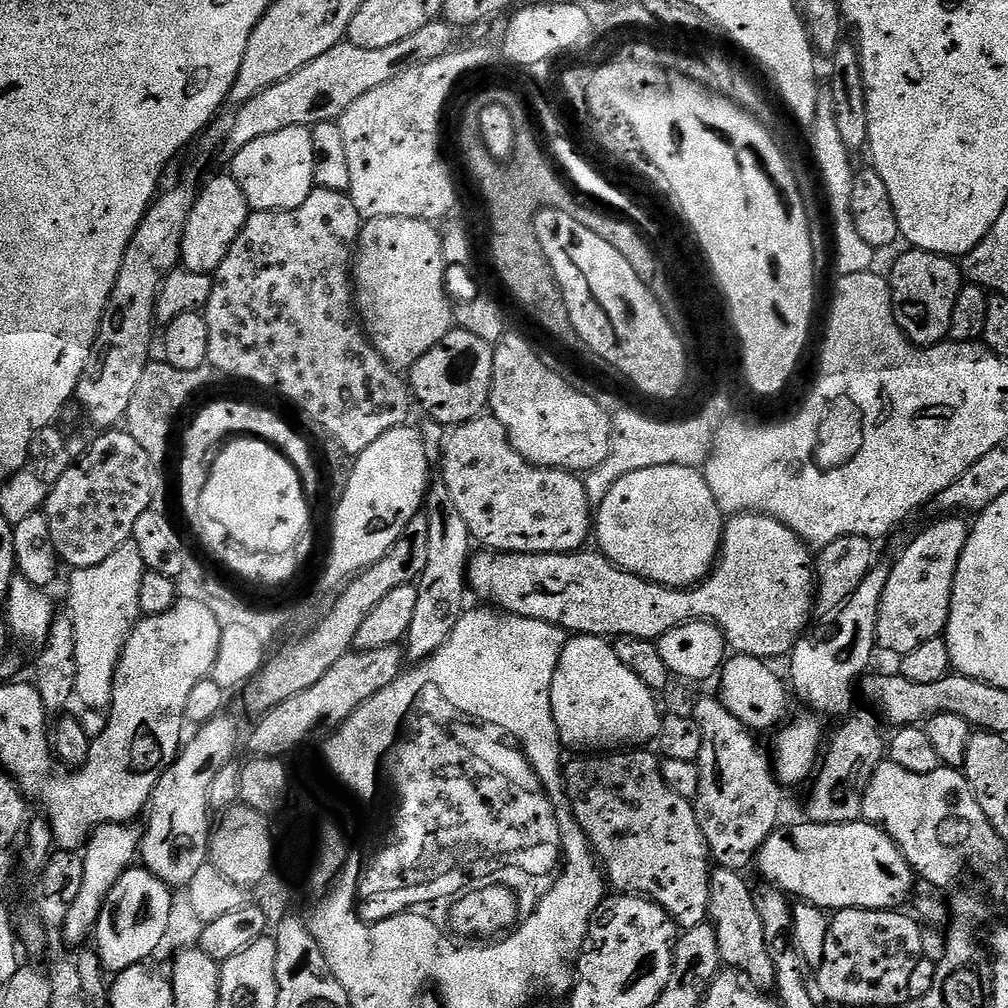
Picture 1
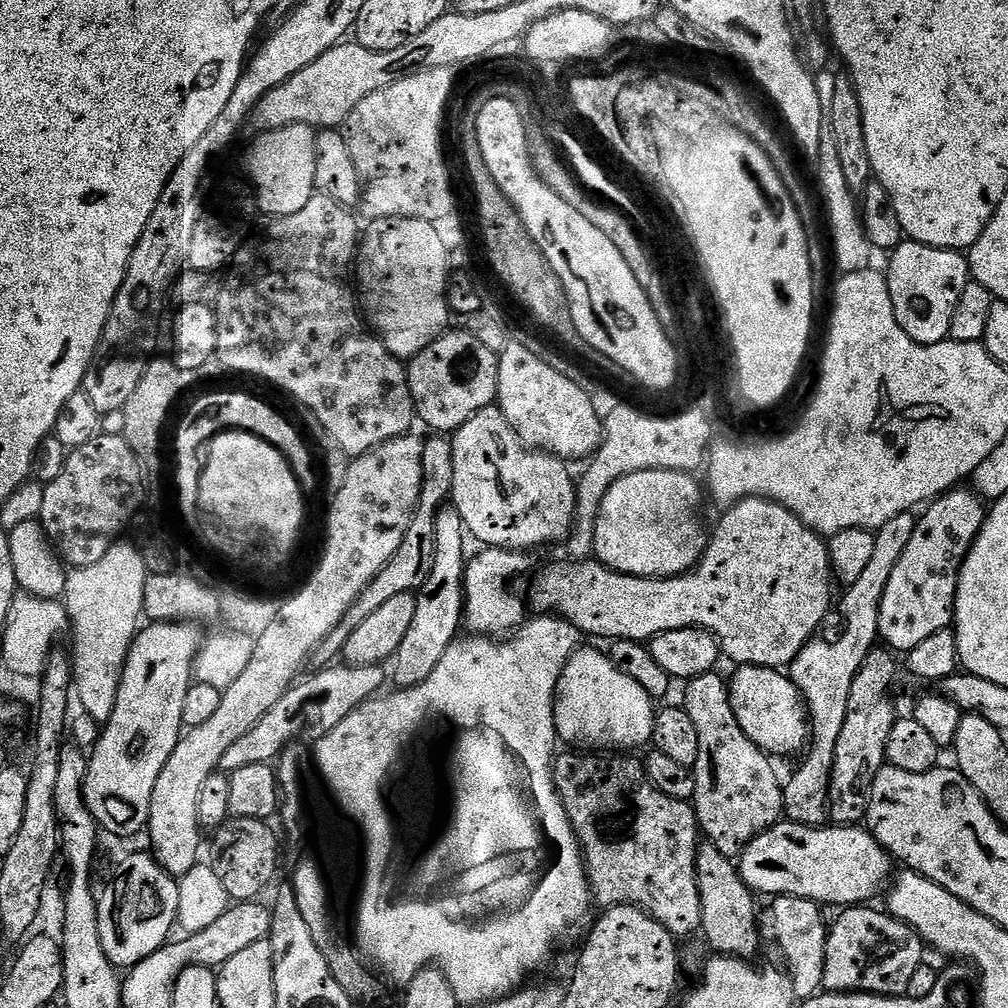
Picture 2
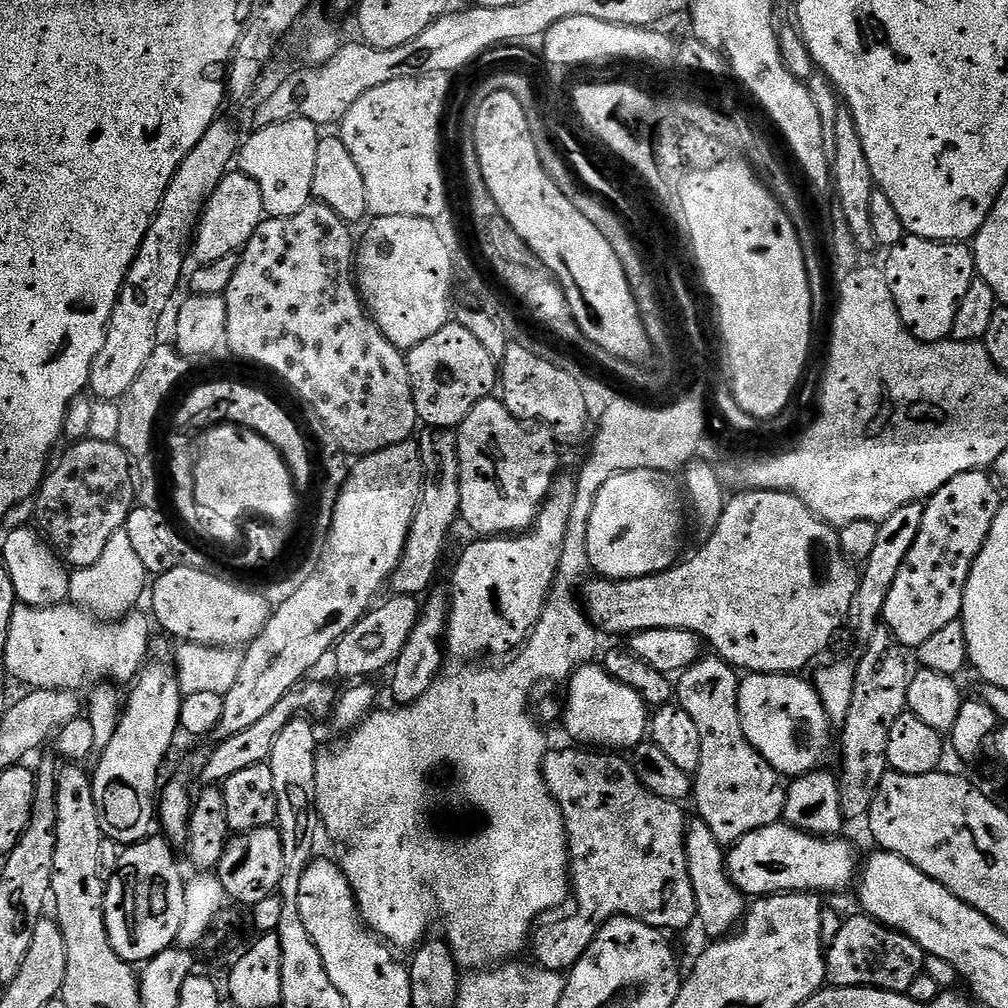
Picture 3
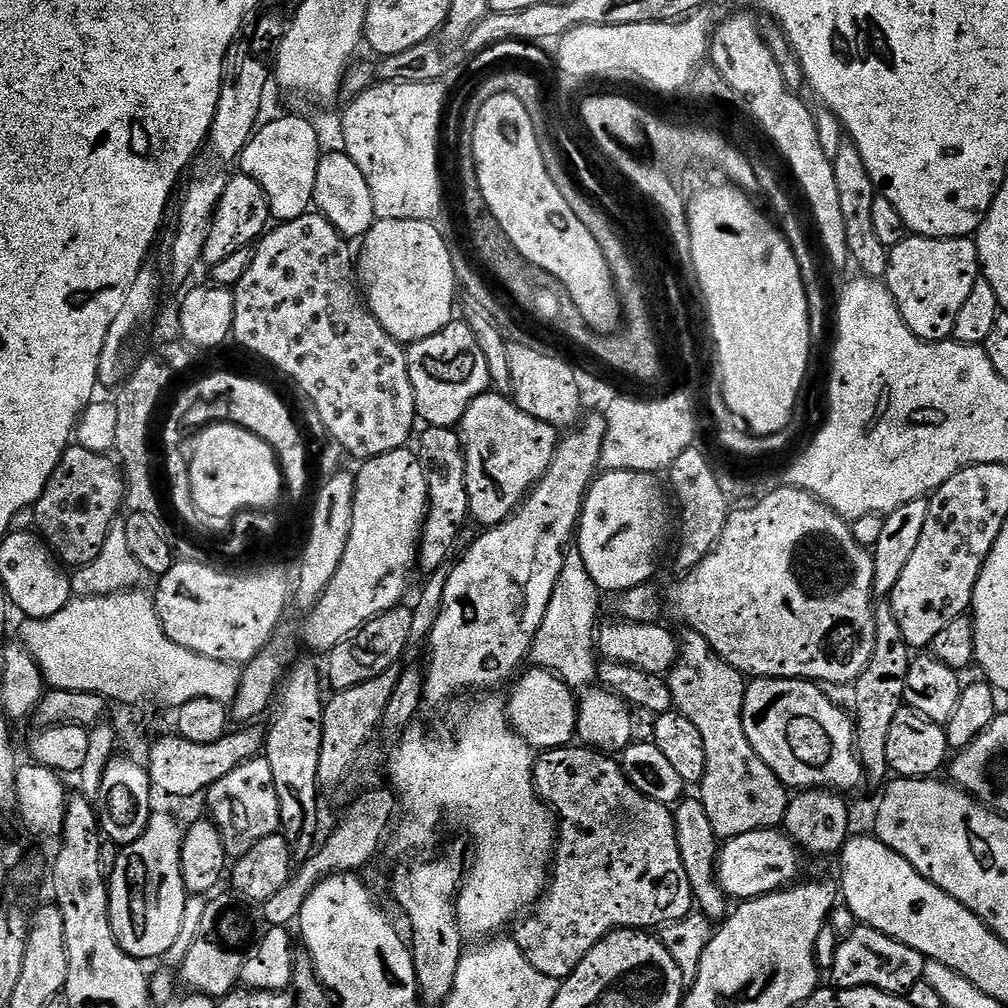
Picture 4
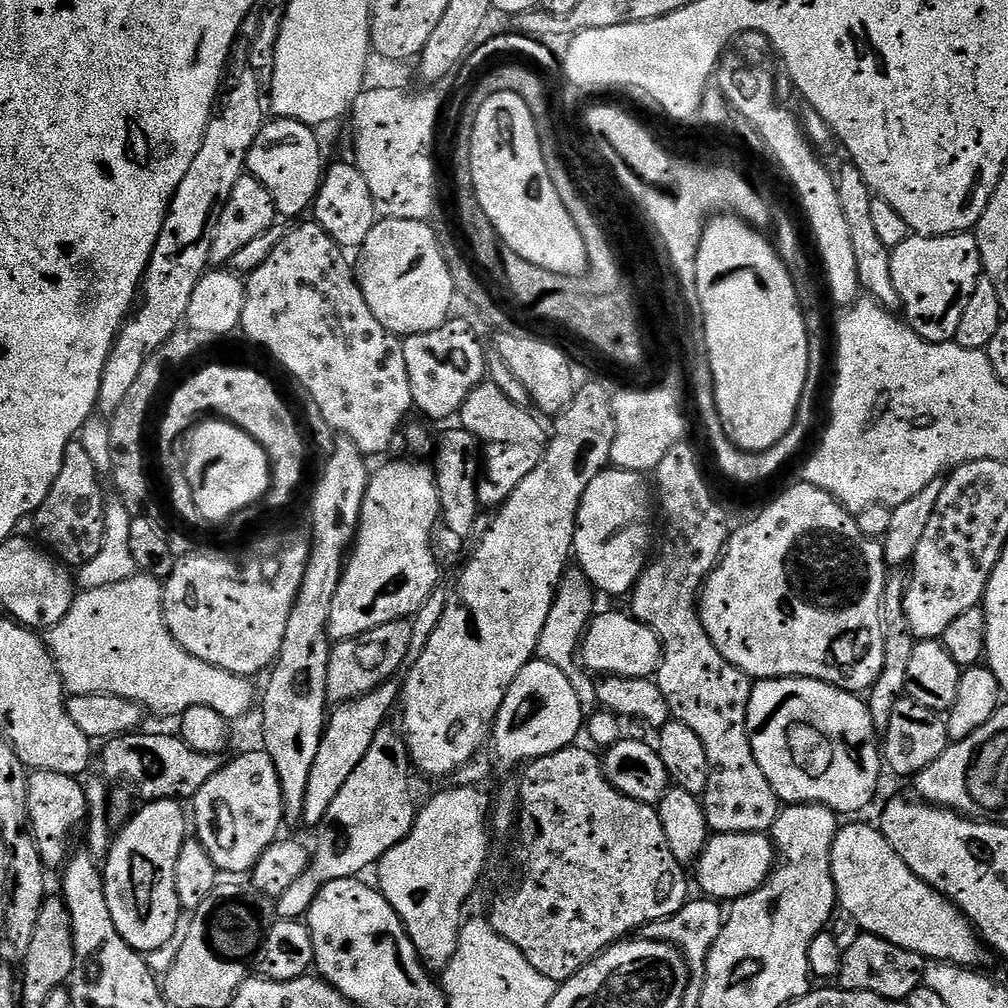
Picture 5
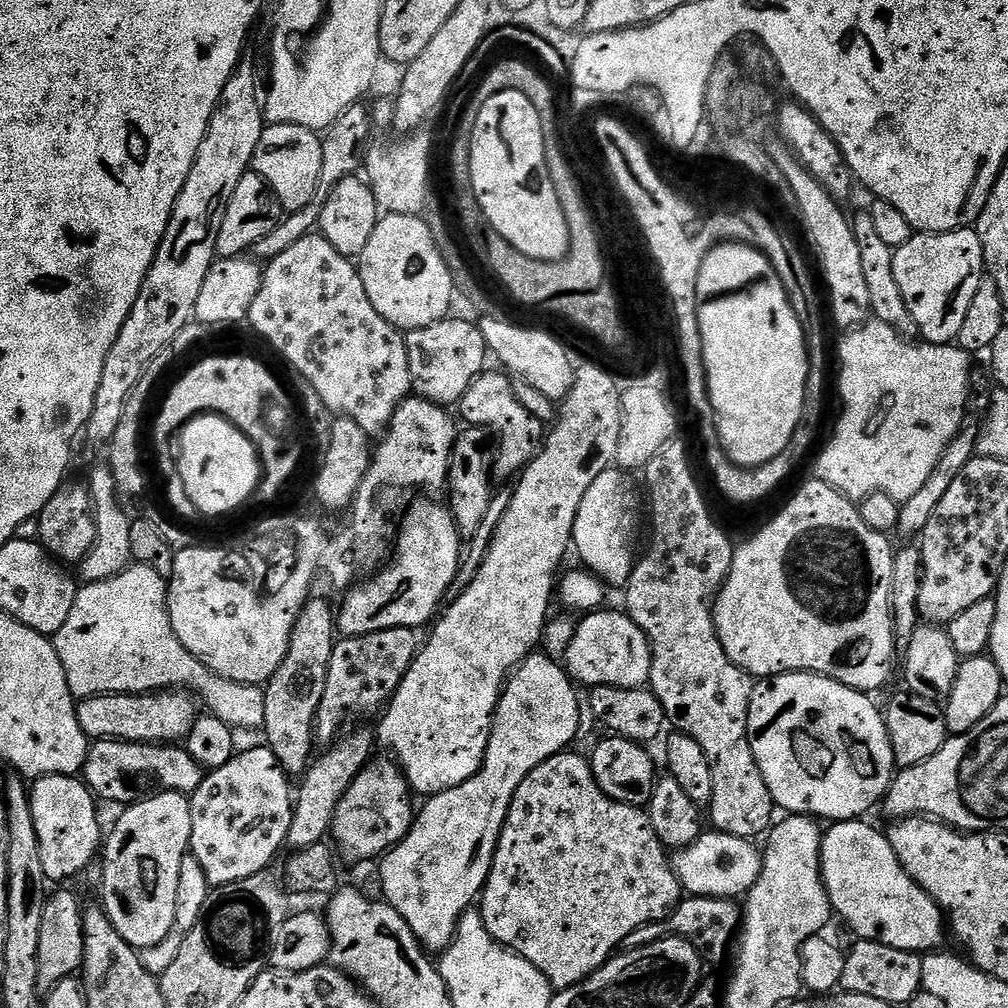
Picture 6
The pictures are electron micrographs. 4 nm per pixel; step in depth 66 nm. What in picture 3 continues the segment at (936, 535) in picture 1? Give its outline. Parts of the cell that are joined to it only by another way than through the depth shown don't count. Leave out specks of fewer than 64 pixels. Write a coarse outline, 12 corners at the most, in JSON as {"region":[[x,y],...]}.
{"region":[[981,470],[928,497],[883,624],[920,648],[961,619],[1002,503]]}

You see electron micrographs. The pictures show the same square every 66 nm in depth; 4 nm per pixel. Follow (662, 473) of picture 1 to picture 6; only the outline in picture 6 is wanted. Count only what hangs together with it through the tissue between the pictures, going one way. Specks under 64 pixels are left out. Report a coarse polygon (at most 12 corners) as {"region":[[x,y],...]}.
{"region":[[627,471],[598,474],[572,531],[581,565],[627,585],[642,500]]}

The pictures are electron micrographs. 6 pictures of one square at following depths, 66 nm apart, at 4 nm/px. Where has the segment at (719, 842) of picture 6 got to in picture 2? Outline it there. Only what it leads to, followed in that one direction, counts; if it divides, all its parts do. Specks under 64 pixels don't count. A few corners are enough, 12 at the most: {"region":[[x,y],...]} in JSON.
{"region":[[781,822],[738,867],[761,897],[864,906],[894,861],[863,827]]}

